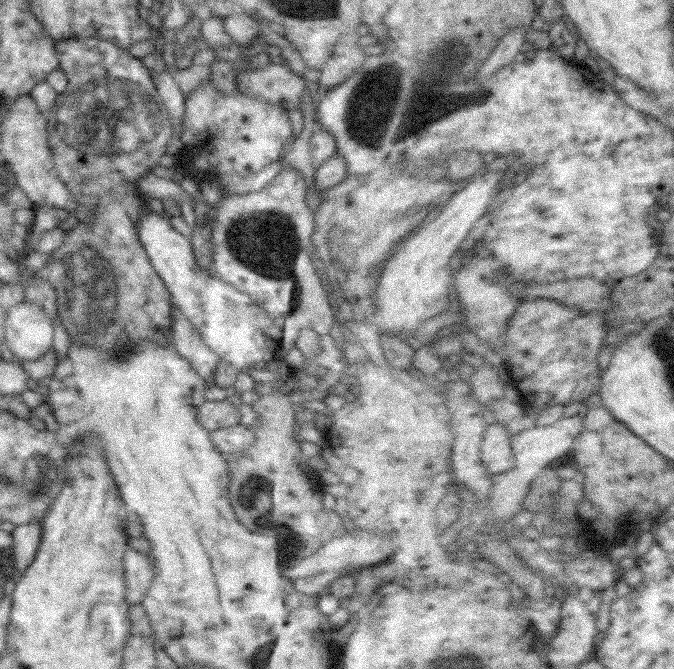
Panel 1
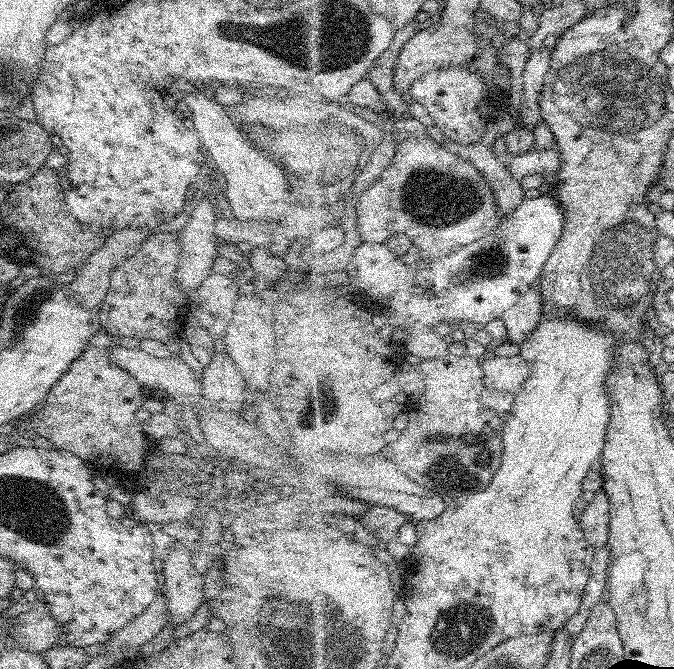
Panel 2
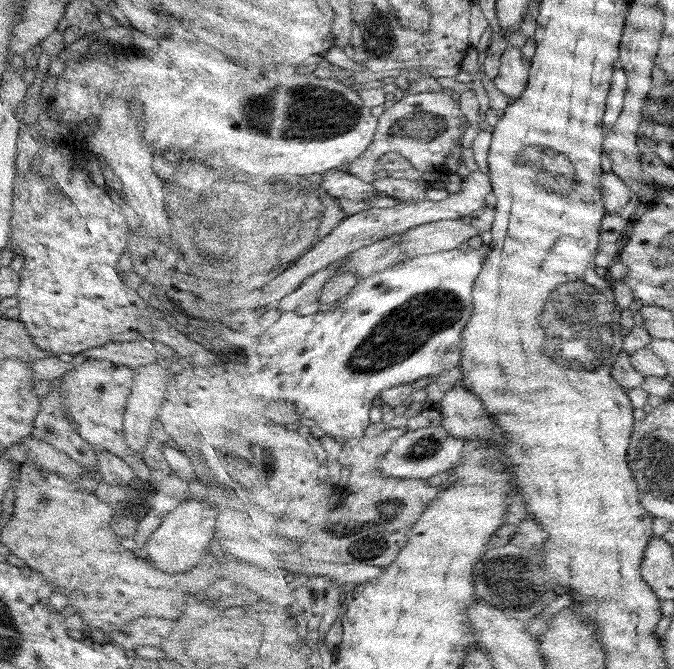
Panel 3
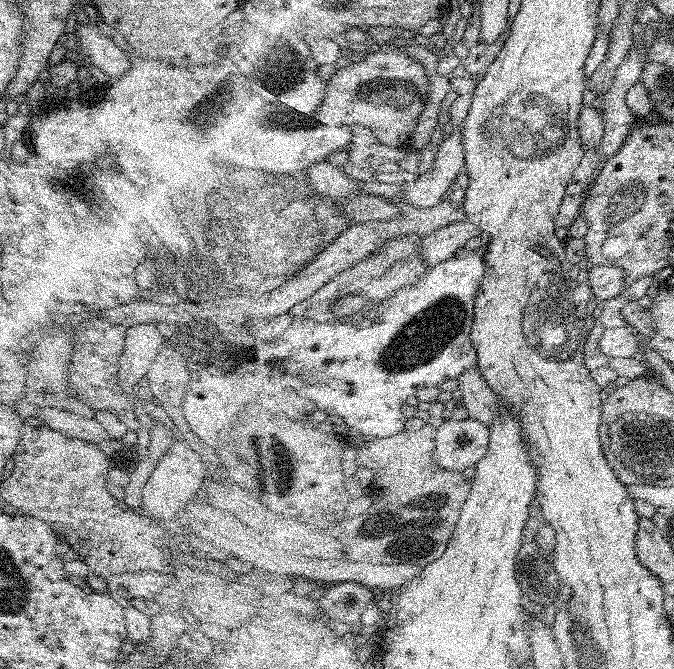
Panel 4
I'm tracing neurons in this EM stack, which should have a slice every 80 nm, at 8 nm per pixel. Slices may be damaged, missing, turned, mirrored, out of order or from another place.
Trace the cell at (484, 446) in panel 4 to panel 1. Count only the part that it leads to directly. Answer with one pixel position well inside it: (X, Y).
(210, 415)

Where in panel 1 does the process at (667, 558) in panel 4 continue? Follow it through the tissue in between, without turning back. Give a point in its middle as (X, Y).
(25, 538)

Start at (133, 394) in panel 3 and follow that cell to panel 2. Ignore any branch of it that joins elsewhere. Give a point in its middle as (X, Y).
(197, 244)

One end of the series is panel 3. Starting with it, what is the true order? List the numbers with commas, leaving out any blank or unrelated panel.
3, 4, 2, 1

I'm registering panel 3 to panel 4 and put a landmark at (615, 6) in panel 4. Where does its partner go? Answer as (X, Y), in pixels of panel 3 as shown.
(627, 74)

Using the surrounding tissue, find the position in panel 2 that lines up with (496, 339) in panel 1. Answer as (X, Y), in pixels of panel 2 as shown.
(195, 260)

